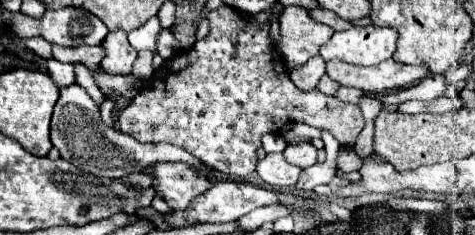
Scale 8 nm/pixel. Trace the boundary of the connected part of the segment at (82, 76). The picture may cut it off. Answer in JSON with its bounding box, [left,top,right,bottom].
[73,65,105,107]

